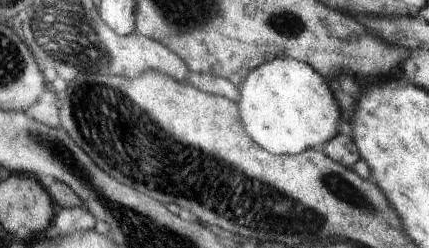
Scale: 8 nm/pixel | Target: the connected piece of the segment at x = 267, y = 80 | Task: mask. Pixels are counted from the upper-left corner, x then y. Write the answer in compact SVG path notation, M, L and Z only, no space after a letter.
M290 57L267 61L253 69L238 87L243 128L268 153L298 155L304 150L322 150L344 130L341 107L327 78L307 63Z

